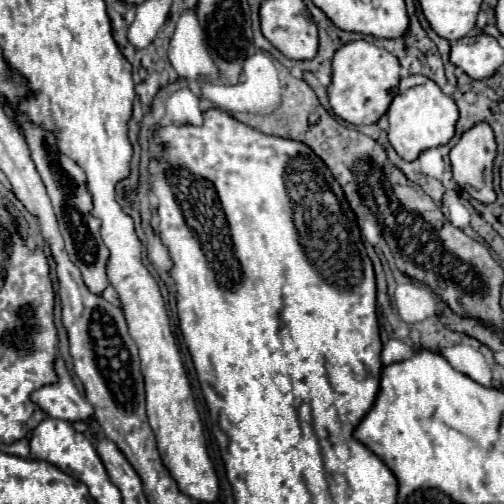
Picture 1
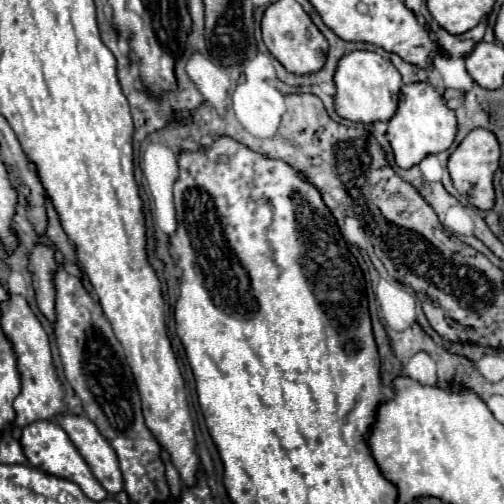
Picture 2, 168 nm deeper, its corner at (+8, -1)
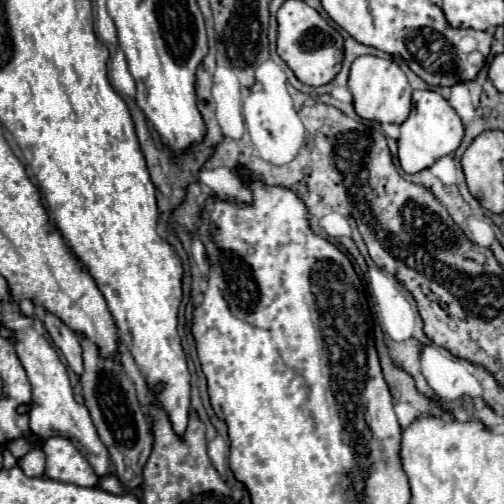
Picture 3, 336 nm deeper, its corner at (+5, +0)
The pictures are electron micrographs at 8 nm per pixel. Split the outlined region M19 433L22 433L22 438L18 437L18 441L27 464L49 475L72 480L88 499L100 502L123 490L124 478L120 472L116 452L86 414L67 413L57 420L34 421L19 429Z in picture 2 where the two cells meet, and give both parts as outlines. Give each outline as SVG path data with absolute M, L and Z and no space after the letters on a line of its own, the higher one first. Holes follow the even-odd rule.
M64 414L57 418L57 423L67 431L72 444L98 479L109 496L115 496L124 488L124 478L120 472L119 460L112 446L102 437L96 425L86 414Z
M57 420L34 421L34 423L29 423L26 427L19 429L19 433L22 433L22 438L18 437L18 441L22 446L27 464L44 471L44 473L49 473L49 475L72 480L72 483L76 483L90 500L100 502L109 496L106 489L92 474L92 470L76 449L75 444L72 444L67 431L64 431Z

